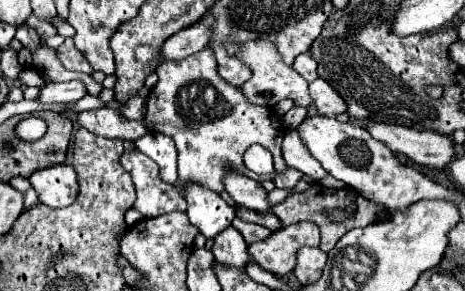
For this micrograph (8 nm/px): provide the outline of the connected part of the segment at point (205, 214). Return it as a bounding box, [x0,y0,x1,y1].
[182,183,236,239]

